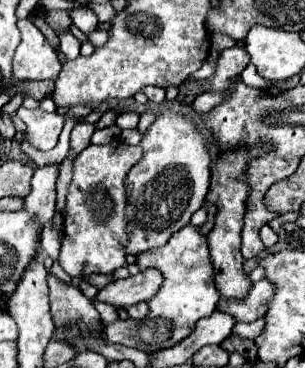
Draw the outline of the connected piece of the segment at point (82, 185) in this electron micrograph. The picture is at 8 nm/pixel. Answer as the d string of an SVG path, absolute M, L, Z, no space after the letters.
M117 139L103 146L91 144L77 156L73 164L73 180L67 192L65 240L57 258L71 278L113 274L125 264L125 244L129 242L129 234L125 230L125 178L141 156L141 146L129 146Z

